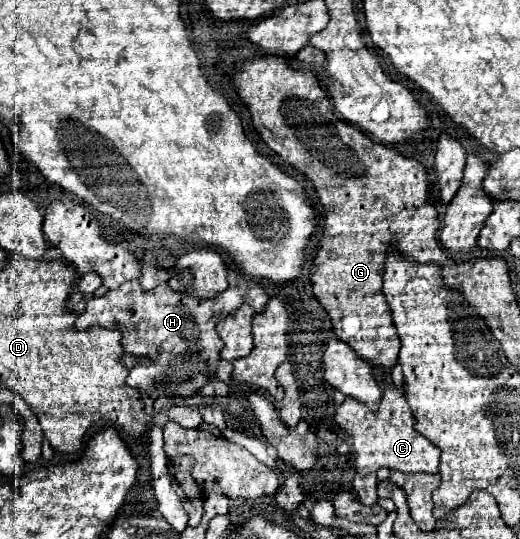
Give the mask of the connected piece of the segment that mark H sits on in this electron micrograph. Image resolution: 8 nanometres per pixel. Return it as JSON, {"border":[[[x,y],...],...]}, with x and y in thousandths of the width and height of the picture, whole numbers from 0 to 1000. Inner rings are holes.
{"border":[[[438,501],[442,531],[415,545],[412,553],[373,553],[365,545],[346,545],[323,534],[319,527],[300,531],[296,538],[269,538],[262,519],[250,519],[219,538],[208,538],[192,553],[177,553],[165,564],[165,575],[154,586],[154,605],[200,605],[200,609],[227,609],[235,616],[235,642],[246,657],[273,664],[288,660],[292,675],[285,679],[258,679],[246,694],[246,712],[277,724],[296,742],[296,761],[319,768],[327,779],[342,783],[346,790],[373,794],[388,783],[385,761],[331,753],[323,746],[323,731],[373,731],[396,709],[404,690],[415,690],[415,672],[423,664],[427,631],[419,631],[415,597],[431,590],[431,583],[450,579],[465,564],[481,564],[488,575],[504,575],[515,560],[515,545],[500,527],[485,527],[458,508],[454,501]],[[277,705],[288,705],[292,720],[277,720]]]}

